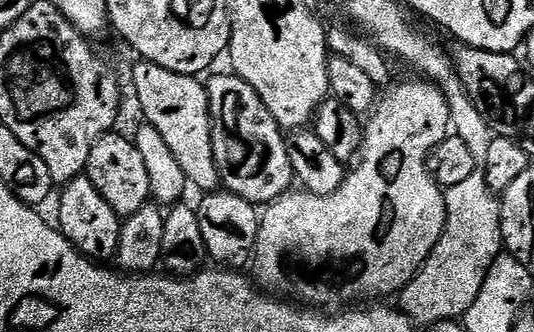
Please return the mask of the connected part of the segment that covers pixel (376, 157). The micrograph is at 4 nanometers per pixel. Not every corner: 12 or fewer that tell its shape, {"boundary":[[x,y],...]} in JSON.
{"boundary":[[395,83],[336,194],[265,205],[263,289],[401,293],[446,225],[442,89]]}

